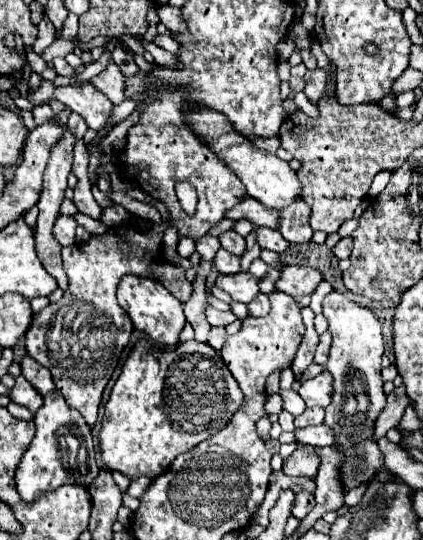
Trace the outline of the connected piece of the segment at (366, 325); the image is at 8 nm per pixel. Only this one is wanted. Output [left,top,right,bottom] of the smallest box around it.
[324,291,386,489]

